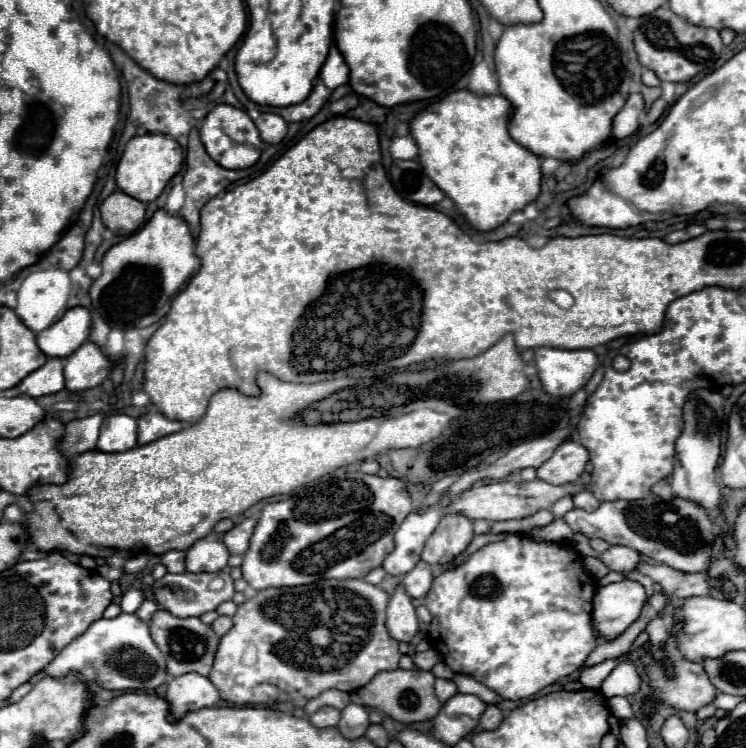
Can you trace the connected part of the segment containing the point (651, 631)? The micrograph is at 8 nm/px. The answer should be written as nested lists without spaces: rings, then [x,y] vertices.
[[[656,615],[648,625],[646,625],[646,631],[650,635],[650,641],[652,643],[658,643],[658,641],[666,641],[668,637],[668,625],[666,625],[666,619],[664,615]]]

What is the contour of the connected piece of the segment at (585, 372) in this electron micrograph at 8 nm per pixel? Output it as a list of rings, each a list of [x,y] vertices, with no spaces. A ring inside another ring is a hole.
[[[538,347],[534,351],[538,377],[552,397],[568,397],[588,383],[596,371],[598,357],[592,349],[556,349]]]

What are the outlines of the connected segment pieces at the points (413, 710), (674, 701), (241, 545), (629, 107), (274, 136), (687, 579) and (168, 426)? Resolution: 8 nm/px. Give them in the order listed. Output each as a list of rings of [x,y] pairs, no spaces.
[[[422,669],[382,671],[366,687],[360,687],[358,691],[350,693],[350,699],[352,699],[352,703],[358,703],[358,705],[378,707],[400,723],[426,721],[426,719],[434,719],[438,715],[438,711],[442,709],[442,703],[434,695],[434,679],[436,677],[430,671],[422,671]]]
[[[646,653],[644,663],[648,665],[650,685],[656,691],[656,697],[672,705],[678,711],[698,711],[704,705],[710,705],[716,699],[718,689],[710,683],[704,667],[694,661],[678,659],[676,677],[666,679],[664,669],[654,663],[650,653]]]
[[[250,517],[250,519],[244,519],[234,529],[230,529],[222,535],[222,543],[226,545],[226,549],[232,555],[244,555],[246,553],[246,547],[250,543],[250,535],[254,531],[254,525],[256,525],[256,519]]]
[[[634,93],[628,97],[626,105],[616,113],[612,121],[612,135],[616,139],[624,139],[632,135],[640,125],[640,113],[644,109],[644,99],[640,93]]]
[[[270,111],[260,113],[260,117],[256,119],[256,127],[260,131],[262,141],[268,143],[268,145],[280,143],[286,137],[286,131],[288,131],[288,123],[280,115],[270,113]]]
[[[640,561],[636,567],[638,573],[648,575],[652,581],[662,585],[662,591],[668,595],[674,595],[678,599],[696,597],[696,595],[708,595],[712,589],[718,587],[716,581],[712,581],[708,575],[696,573],[696,575],[684,575],[680,571],[670,569],[668,565],[652,565],[648,561]]]
[[[150,411],[138,419],[138,445],[152,443],[152,441],[156,441],[164,435],[176,433],[184,427],[186,427],[186,423],[182,423],[182,421],[174,421],[174,419],[164,417],[158,411]]]

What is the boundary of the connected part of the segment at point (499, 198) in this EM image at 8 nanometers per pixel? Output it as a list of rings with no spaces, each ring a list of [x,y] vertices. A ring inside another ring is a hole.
[[[460,89],[430,103],[410,121],[410,135],[418,145],[418,161],[426,175],[456,203],[466,221],[490,231],[502,225],[514,211],[524,209],[540,193],[542,173],[552,175],[560,161],[542,159],[508,135],[510,103],[502,95],[476,95]]]

